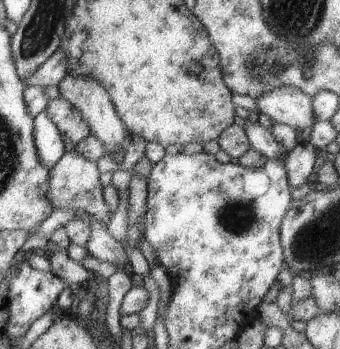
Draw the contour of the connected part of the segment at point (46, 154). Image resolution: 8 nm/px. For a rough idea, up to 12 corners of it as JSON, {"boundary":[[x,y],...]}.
{"boundary":[[42,110],[34,117],[40,164],[52,169],[67,152],[58,126]]}

